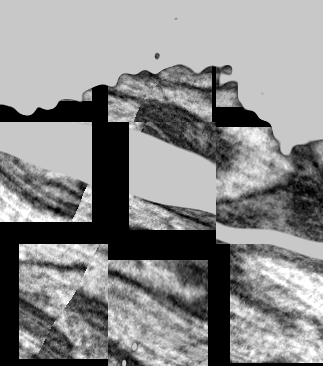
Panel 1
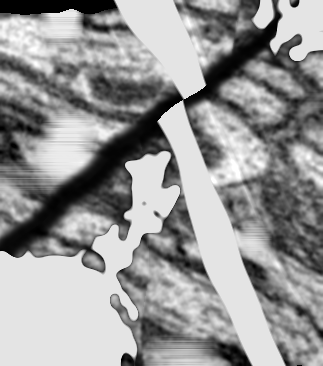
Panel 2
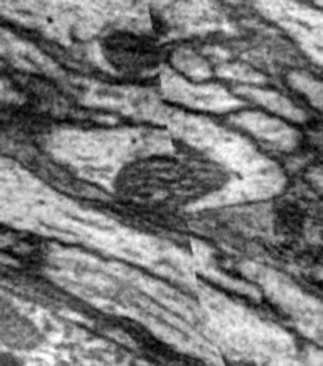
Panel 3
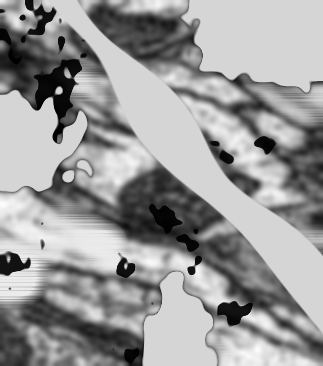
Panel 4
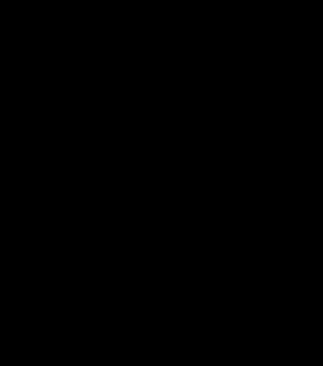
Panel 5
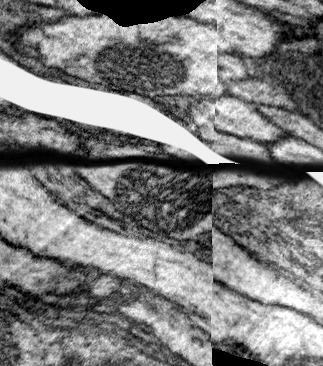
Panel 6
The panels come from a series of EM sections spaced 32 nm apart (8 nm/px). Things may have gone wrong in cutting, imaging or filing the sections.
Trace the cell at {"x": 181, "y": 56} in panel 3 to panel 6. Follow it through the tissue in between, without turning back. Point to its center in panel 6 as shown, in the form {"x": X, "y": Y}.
{"x": 206, "y": 116}

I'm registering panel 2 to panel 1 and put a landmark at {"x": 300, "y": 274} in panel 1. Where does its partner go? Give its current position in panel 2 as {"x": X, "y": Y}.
{"x": 267, "y": 253}

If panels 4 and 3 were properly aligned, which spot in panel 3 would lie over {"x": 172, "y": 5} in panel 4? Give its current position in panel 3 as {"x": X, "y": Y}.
{"x": 171, "y": 6}

